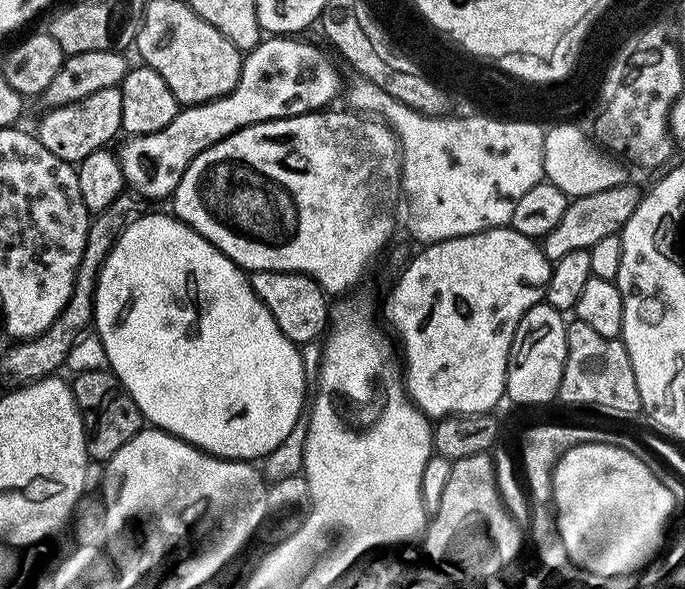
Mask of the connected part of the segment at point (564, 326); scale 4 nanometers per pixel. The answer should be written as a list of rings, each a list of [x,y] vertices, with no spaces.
[[[541,302],[526,310],[522,322],[518,322],[518,330],[508,355],[508,373],[504,383],[509,401],[512,399],[516,404],[548,404],[559,397],[566,366],[568,324],[564,316],[561,309]]]

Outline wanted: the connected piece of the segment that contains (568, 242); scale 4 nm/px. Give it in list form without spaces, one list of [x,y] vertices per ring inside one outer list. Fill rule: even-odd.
[[[625,182],[614,186],[610,190],[598,190],[598,194],[586,194],[585,196],[575,197],[569,203],[566,214],[562,214],[562,222],[558,222],[558,226],[554,226],[554,230],[550,230],[550,234],[543,237],[542,247],[546,258],[553,262],[568,256],[574,250],[587,250],[594,246],[594,242],[599,242],[601,238],[607,236],[615,236],[624,227],[624,223],[630,218],[630,214],[634,214],[638,203],[638,191],[631,182]]]

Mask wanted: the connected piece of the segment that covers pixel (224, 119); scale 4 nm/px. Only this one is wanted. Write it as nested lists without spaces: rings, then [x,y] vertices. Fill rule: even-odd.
[[[284,34],[261,39],[259,44],[247,49],[246,55],[241,59],[240,77],[232,92],[205,104],[189,104],[181,107],[174,122],[170,122],[170,126],[166,126],[154,134],[128,136],[125,144],[118,148],[125,185],[137,197],[143,198],[145,201],[147,201],[146,199],[167,201],[178,186],[178,182],[182,182],[182,174],[186,174],[186,166],[190,166],[190,162],[194,162],[194,158],[198,158],[198,154],[202,154],[202,150],[222,142],[222,138],[226,138],[246,126],[327,109],[331,105],[328,103],[336,95],[339,97],[342,92],[340,72],[336,69],[337,61],[323,47],[320,49],[318,45],[311,44],[310,41],[304,39],[308,38],[289,38]]]

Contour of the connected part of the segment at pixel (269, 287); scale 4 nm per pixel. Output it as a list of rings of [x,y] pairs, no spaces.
[[[254,272],[251,273],[250,283],[266,310],[274,314],[278,330],[282,330],[282,334],[286,334],[286,338],[290,338],[293,344],[311,344],[325,335],[330,324],[329,297],[317,280],[304,276],[301,272]]]

